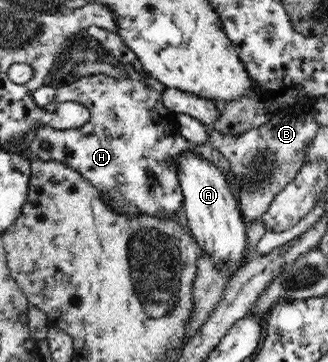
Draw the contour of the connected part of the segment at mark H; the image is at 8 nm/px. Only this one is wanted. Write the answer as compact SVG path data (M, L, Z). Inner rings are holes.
M104 74L89 75L68 86L58 87L53 100L44 107L47 111L53 111L62 101L79 101L88 108L90 122L72 130L40 125L27 144L27 154L73 168L95 186L97 192L101 192L105 204L125 216L147 214L161 220L177 218L184 200L178 178L178 156L184 152L195 152L202 160L217 166L236 195L246 182L254 188L264 182L260 169L250 171L245 181L236 179L230 161L219 150L186 139L180 132L177 115L164 106L160 91L142 85L136 77L120 81ZM43 142L49 143L49 149L41 147Z

